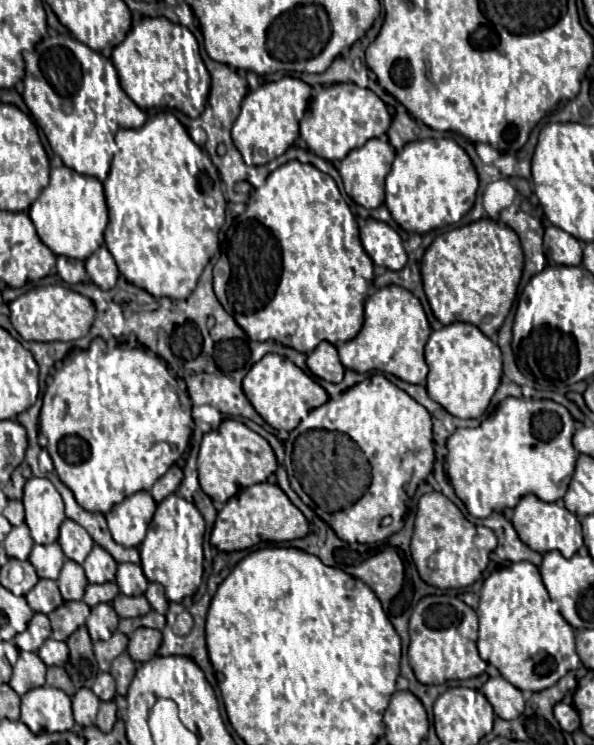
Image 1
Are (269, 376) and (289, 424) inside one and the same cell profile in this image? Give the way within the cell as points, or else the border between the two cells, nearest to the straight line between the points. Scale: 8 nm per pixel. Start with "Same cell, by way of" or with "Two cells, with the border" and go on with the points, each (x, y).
Same cell, by way of (272, 414), (285, 426)

